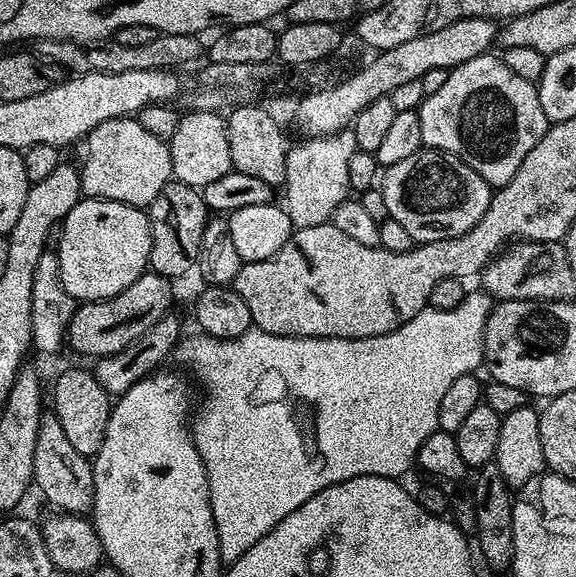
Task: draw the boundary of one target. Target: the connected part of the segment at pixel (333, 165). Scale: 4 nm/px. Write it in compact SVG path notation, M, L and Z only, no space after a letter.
M351 130L339 131L335 135L312 135L300 138L300 143L292 142L287 149L287 203L285 210L292 228L312 227L331 221L333 209L349 198L349 157L359 150L357 137L353 137Z

